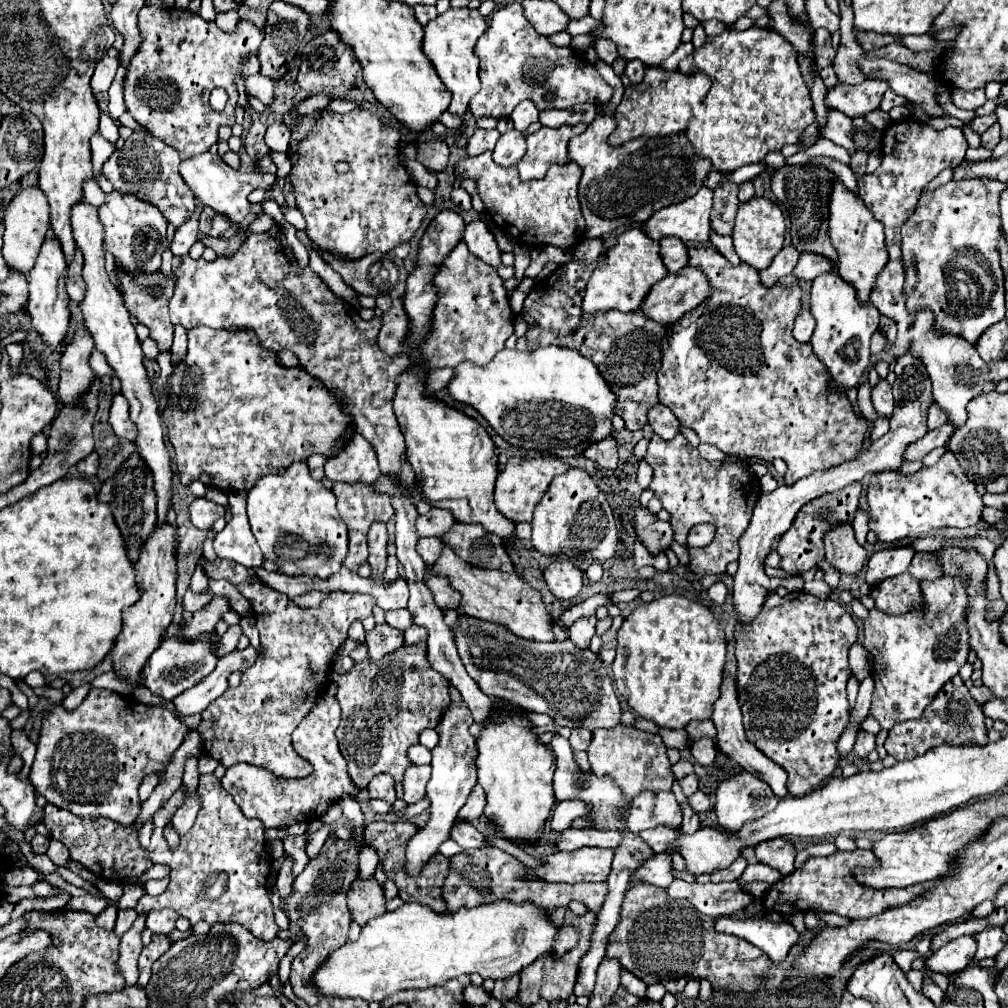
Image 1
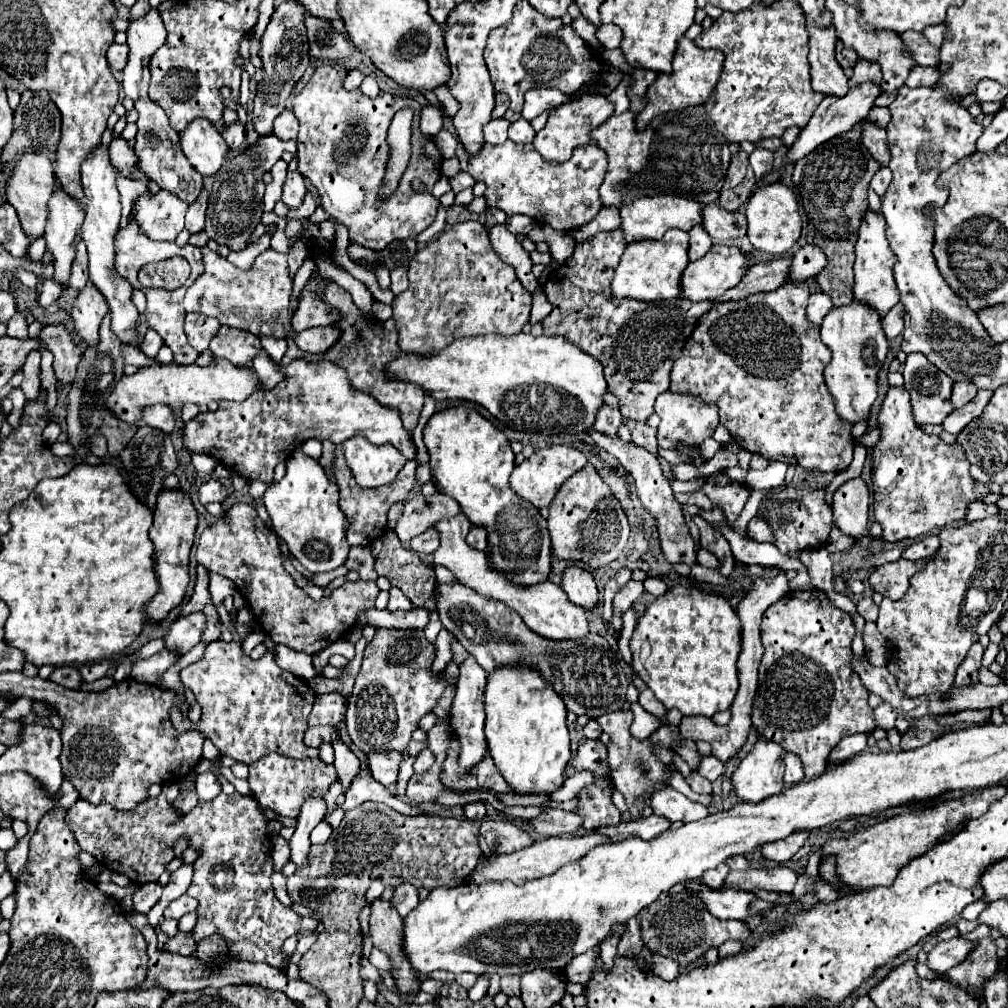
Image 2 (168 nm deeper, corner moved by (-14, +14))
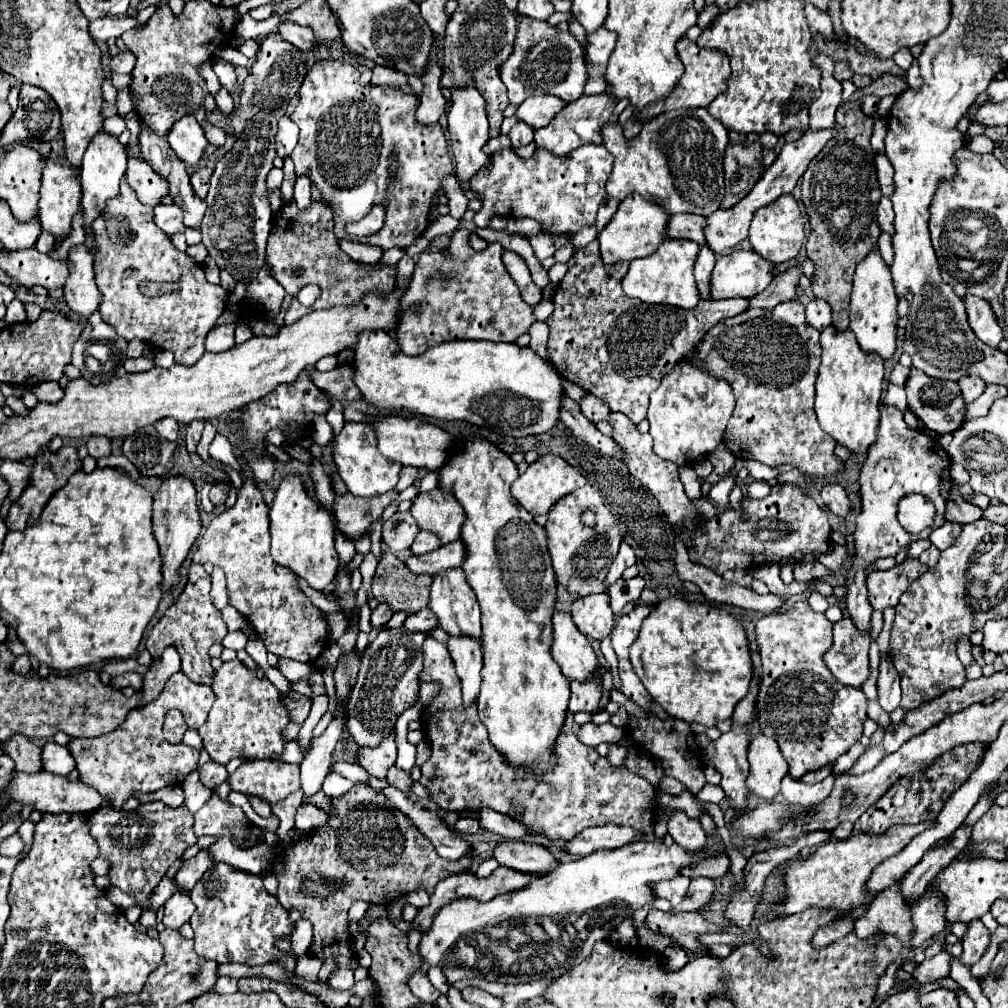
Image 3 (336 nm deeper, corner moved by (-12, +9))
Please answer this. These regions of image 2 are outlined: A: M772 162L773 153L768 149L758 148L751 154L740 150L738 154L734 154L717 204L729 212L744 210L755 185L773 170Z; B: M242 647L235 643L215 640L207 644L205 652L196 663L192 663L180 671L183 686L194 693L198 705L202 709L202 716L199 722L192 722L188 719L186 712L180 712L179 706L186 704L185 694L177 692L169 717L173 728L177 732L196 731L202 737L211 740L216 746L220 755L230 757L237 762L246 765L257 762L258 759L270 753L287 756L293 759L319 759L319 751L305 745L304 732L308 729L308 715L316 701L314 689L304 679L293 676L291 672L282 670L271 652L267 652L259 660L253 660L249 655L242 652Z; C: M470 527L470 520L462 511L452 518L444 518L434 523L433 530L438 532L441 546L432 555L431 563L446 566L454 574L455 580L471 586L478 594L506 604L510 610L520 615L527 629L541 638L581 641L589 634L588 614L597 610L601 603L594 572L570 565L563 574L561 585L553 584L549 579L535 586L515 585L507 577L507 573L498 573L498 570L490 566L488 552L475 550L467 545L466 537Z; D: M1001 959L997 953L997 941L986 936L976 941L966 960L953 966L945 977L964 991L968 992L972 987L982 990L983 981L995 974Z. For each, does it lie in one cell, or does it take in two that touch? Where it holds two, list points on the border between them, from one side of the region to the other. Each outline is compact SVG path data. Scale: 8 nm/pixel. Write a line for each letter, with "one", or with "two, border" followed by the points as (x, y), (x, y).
A: two, border (749, 154), (749, 166), (757, 182)
B: one
C: two, border (561, 585), (566, 596), (587, 614)
D: one

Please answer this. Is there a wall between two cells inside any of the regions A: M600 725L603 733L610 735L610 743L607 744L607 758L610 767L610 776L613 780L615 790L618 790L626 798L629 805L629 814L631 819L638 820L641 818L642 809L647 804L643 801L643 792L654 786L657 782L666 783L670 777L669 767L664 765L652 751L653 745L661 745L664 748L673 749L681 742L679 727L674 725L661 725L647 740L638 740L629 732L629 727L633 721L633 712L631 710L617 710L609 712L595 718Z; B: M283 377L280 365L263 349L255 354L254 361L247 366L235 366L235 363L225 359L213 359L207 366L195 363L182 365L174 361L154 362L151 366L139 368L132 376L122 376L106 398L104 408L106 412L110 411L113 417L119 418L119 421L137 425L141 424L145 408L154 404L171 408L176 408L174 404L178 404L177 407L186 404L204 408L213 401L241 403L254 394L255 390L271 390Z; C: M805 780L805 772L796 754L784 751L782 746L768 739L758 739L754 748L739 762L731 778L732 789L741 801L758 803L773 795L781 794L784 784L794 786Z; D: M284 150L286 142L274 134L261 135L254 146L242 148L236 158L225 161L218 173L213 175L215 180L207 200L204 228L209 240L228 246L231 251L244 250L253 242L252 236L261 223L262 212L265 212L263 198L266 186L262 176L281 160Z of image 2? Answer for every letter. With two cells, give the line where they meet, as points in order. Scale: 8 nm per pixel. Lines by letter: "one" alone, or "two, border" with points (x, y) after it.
A: one
B: one
C: two, border (785, 751), (782, 754), (784, 764), (782, 779), (785, 782)
D: one

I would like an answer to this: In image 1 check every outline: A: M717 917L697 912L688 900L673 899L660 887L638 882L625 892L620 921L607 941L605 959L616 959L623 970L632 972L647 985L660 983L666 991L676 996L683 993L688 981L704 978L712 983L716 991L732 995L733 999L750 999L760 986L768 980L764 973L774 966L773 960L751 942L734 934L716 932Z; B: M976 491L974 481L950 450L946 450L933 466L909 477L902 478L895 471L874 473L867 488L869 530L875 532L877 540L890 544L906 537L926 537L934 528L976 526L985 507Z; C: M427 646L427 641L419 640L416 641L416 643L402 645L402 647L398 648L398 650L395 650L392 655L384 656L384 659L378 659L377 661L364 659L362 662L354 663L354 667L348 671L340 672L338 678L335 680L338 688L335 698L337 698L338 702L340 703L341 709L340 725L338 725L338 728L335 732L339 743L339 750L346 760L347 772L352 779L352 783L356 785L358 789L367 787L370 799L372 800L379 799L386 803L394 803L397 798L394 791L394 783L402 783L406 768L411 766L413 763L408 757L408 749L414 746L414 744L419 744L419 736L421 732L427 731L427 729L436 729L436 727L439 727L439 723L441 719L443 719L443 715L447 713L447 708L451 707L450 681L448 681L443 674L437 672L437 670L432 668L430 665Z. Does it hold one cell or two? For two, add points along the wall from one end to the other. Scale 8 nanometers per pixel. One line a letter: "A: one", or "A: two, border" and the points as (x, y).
A: one
B: one
C: two, border (393, 783), (383, 773), (374, 775), (369, 780), (367, 786)

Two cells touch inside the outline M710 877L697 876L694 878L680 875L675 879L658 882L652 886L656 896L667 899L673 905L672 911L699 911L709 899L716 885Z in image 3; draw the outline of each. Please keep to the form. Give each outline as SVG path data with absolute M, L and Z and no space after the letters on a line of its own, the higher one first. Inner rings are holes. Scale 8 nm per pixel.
M680 875L672 880L655 883L652 890L658 898L667 899L673 906L677 906L687 898L690 883L691 877Z
M710 877L691 878L687 898L680 905L673 906L671 910L675 912L699 911L699 908L712 898L712 892L716 888L714 883L714 879Z

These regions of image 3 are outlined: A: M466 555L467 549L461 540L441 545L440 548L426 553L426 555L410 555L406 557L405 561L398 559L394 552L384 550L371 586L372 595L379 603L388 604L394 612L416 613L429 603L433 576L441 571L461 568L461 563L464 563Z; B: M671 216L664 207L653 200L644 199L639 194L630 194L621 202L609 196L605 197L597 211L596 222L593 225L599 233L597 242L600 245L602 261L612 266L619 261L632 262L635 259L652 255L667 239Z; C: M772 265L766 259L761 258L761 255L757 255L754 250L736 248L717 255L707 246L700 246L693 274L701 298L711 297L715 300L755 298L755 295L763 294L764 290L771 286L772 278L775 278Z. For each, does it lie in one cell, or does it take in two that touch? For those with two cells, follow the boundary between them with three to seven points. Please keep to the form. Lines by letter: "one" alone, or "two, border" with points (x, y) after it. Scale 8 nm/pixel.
A: two, border (404, 561), (404, 565), (409, 570), (418, 573), (426, 572), (432, 576)
B: two, border (619, 202), (617, 209), (599, 233)
C: two, border (718, 255), (710, 274), (710, 296)

